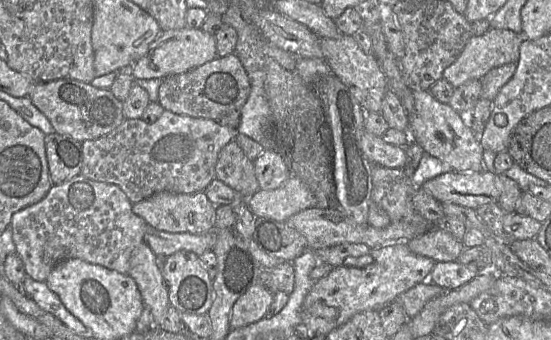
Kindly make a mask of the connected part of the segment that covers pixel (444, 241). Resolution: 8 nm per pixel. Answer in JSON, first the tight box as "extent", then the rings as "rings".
{"extent":[406,227,465,262],"rings":[[[437,227],[408,240],[406,244],[414,254],[429,257],[435,262],[457,261],[465,249],[462,241]]]}

